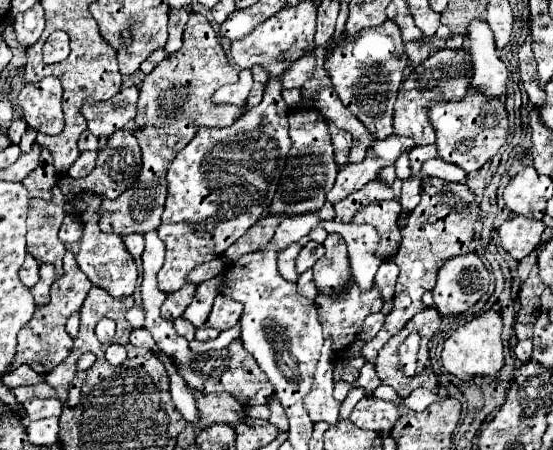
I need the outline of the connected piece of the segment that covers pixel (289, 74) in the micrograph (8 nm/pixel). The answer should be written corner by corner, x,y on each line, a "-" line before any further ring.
313,53
303,55
291,67
287,67
287,71
281,75
281,87
283,89
301,89
313,77
315,65
317,65
317,59

